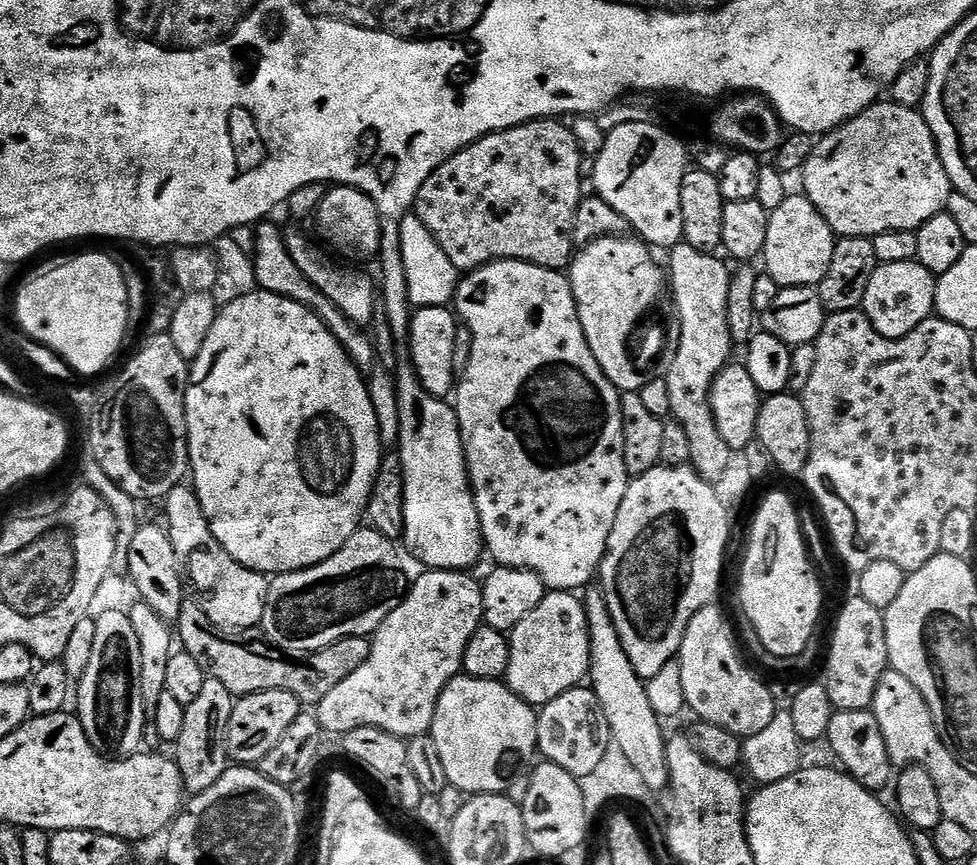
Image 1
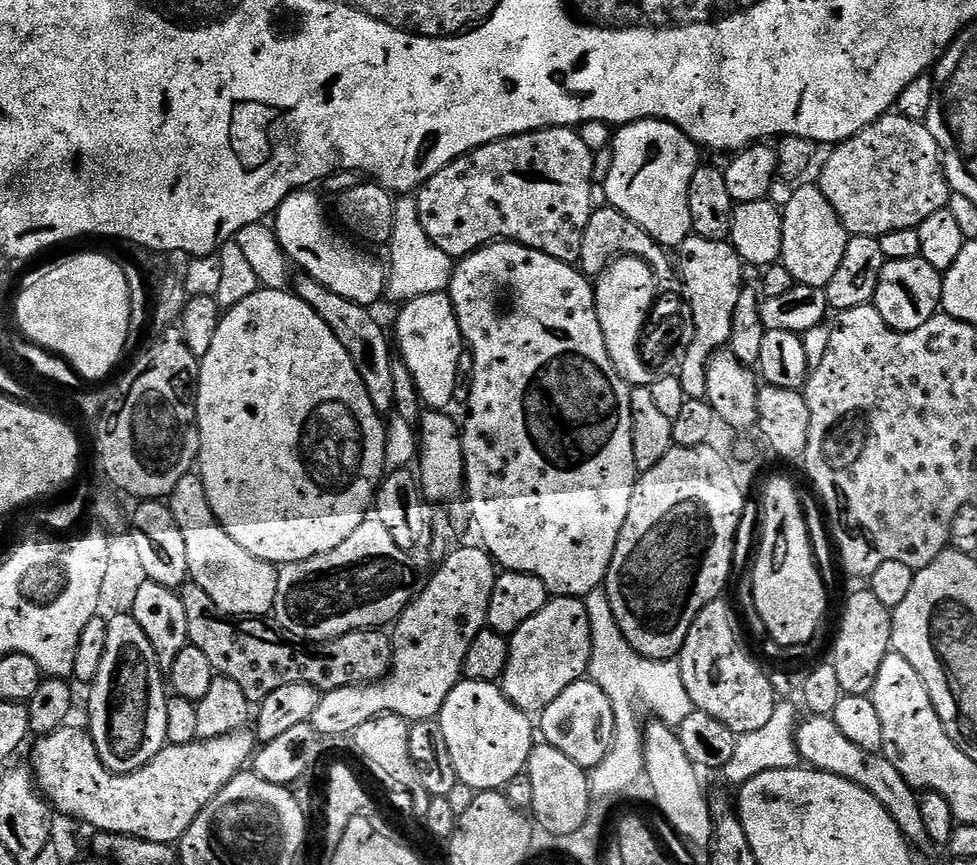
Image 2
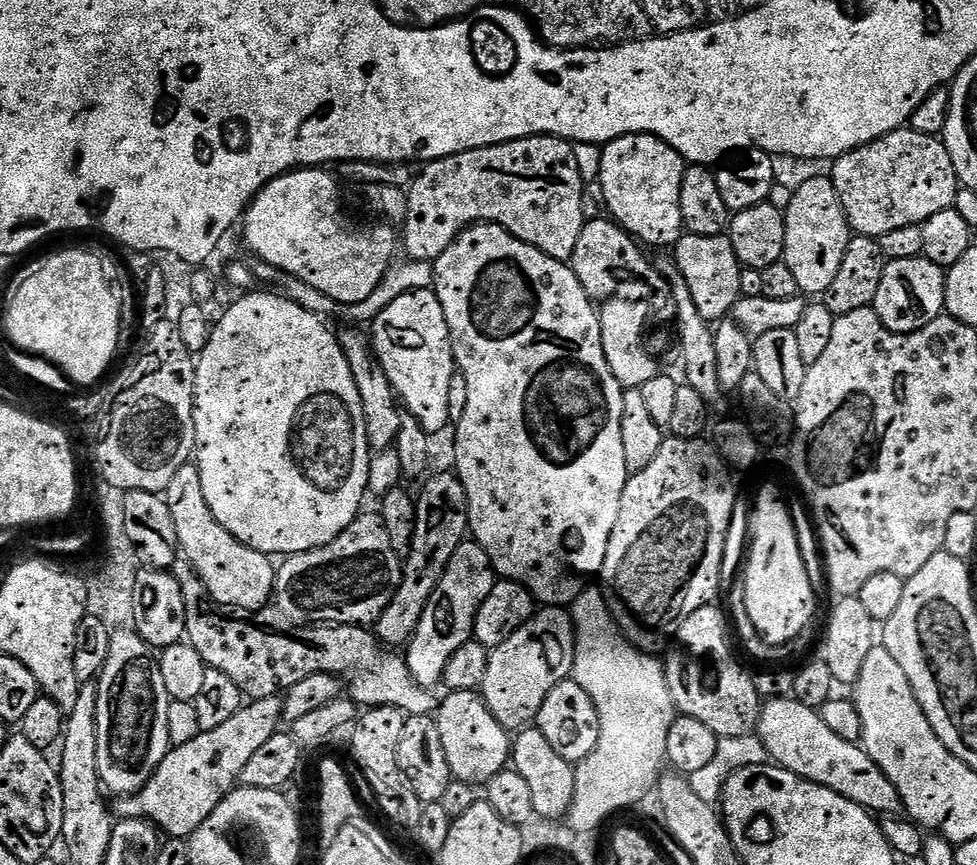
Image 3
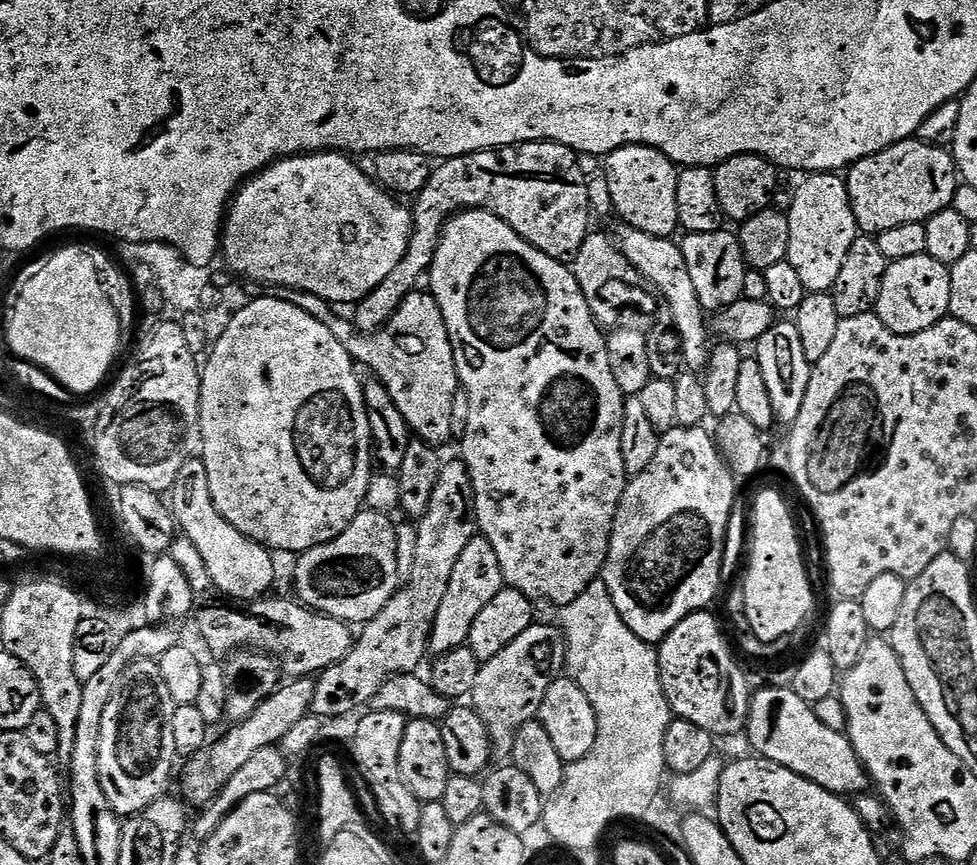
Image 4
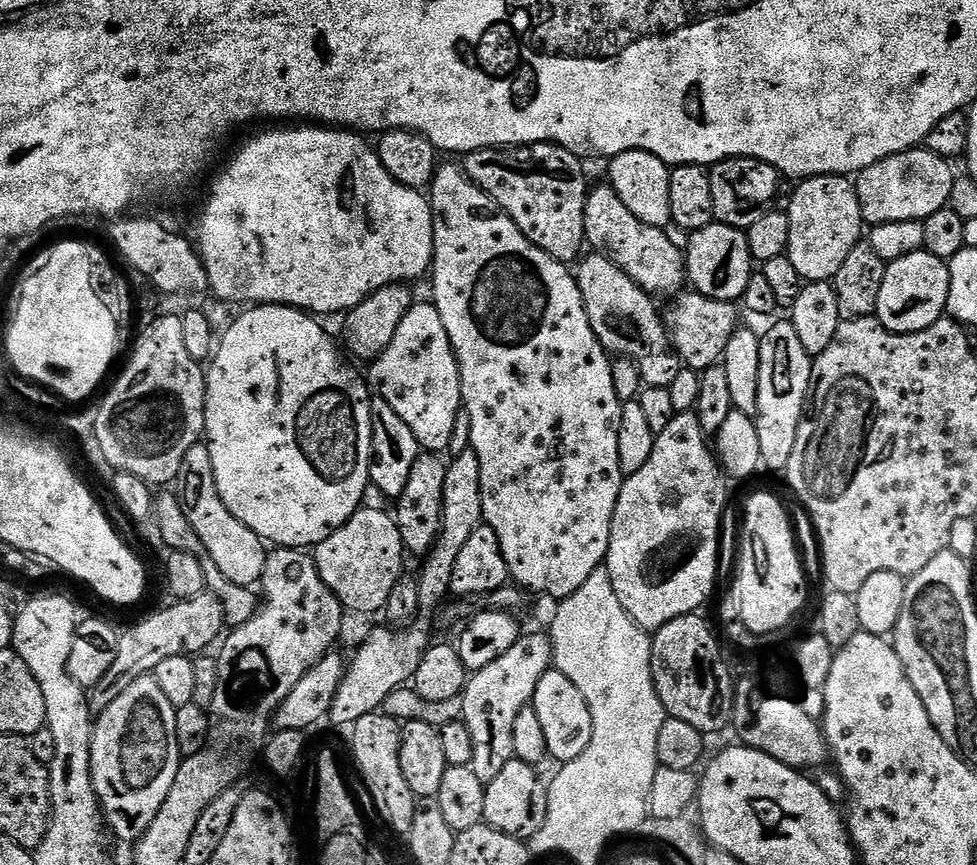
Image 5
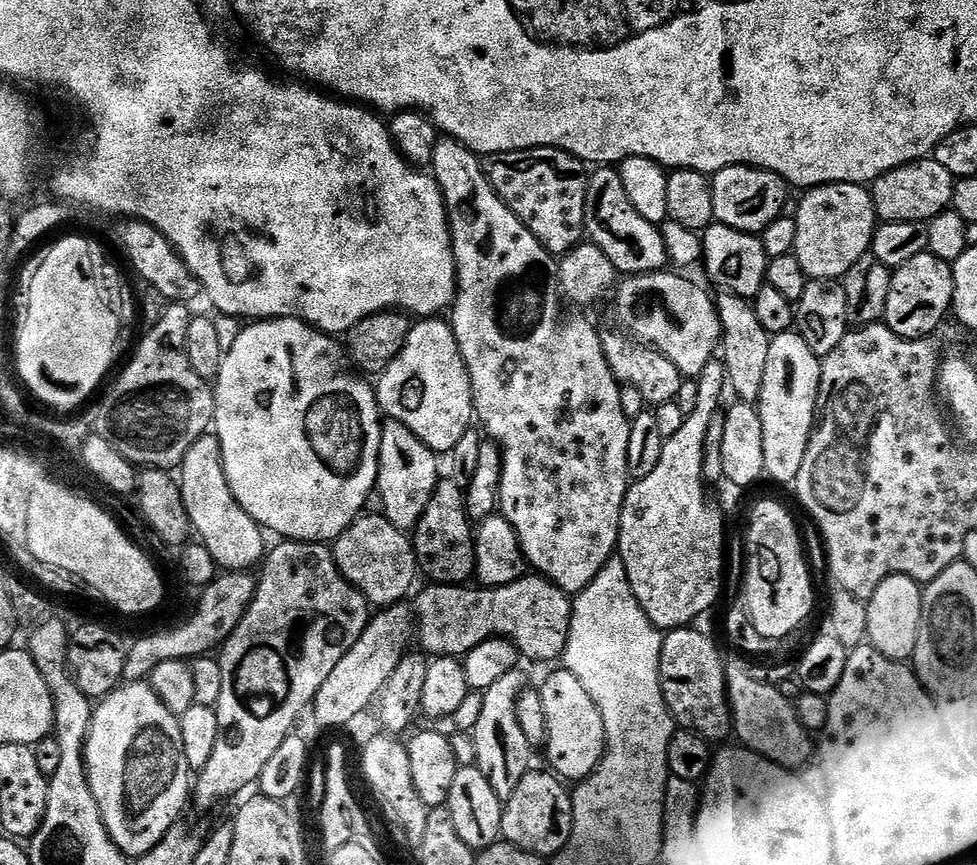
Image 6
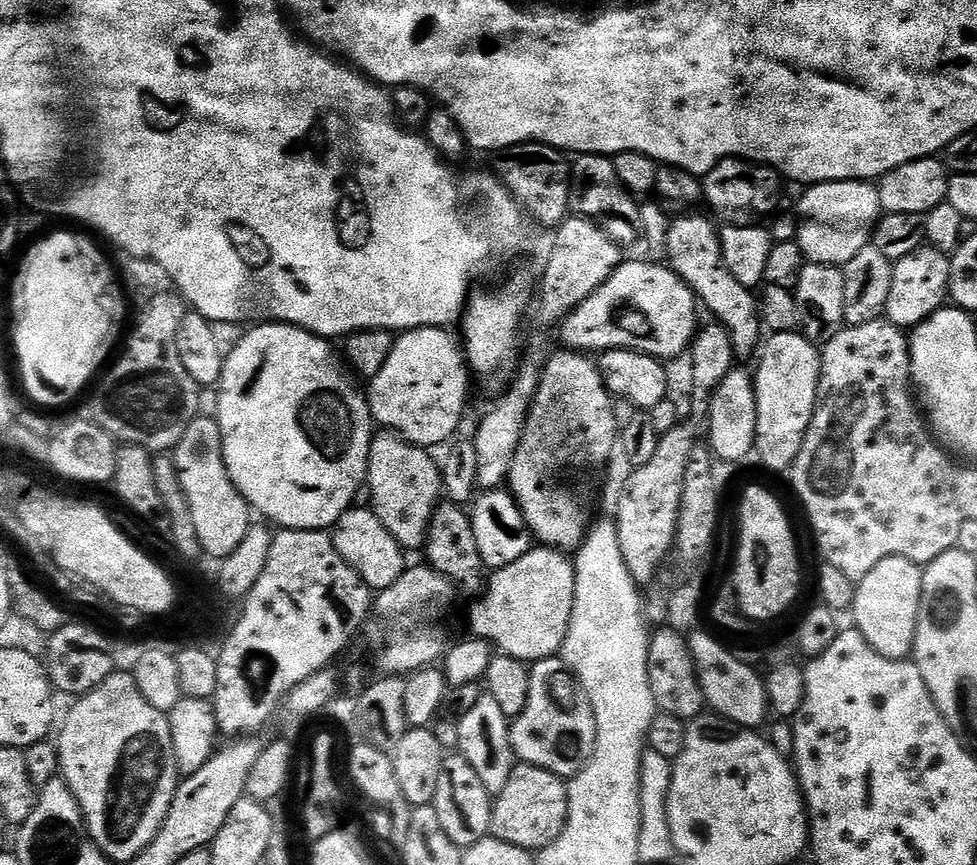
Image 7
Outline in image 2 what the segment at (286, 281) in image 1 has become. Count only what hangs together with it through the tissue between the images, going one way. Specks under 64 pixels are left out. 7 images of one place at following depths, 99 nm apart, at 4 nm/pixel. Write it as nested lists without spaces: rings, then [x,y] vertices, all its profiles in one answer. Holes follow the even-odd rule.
[[[300,278],[296,288],[294,287],[294,294],[302,302],[306,302],[306,306],[310,306],[314,314],[318,314],[322,322],[326,322],[326,326],[330,326],[334,338],[342,342],[346,354],[350,354],[350,362],[354,362],[354,370],[358,370],[358,378],[362,378],[362,386],[368,391],[368,397],[372,400],[377,413],[388,412],[392,407],[391,364],[394,358],[388,354],[389,337],[388,340],[384,337],[379,322],[368,313],[371,311],[363,304],[355,304],[342,298],[342,294],[334,294],[329,288],[311,278]]]

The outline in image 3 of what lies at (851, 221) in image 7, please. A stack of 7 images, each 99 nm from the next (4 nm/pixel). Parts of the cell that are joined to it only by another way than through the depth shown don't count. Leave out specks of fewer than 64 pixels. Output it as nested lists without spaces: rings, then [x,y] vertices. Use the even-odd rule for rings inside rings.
[[[827,175],[812,176],[799,185],[795,185],[790,206],[783,209],[785,220],[785,246],[782,262],[790,266],[801,293],[808,298],[823,297],[824,292],[838,275],[838,266],[842,266],[842,254],[850,239],[848,220]]]

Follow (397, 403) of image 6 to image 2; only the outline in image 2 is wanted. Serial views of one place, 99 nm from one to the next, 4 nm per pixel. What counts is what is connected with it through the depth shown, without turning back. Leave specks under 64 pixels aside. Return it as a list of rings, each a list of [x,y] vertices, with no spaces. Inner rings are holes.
[[[435,292],[434,294],[422,294],[418,298],[407,301],[403,305],[404,308],[396,316],[396,340],[394,336],[394,344],[400,347],[400,354],[398,354],[399,359],[404,362],[406,367],[409,368],[410,378],[413,379],[413,384],[416,387],[416,392],[419,396],[419,401],[421,405],[427,406],[432,410],[444,410],[447,409],[447,404],[451,402],[452,395],[456,392],[456,371],[460,368],[460,348],[462,352],[462,337],[460,334],[460,327],[456,322],[456,315],[452,310],[452,301],[448,299],[447,295],[444,292]]]

